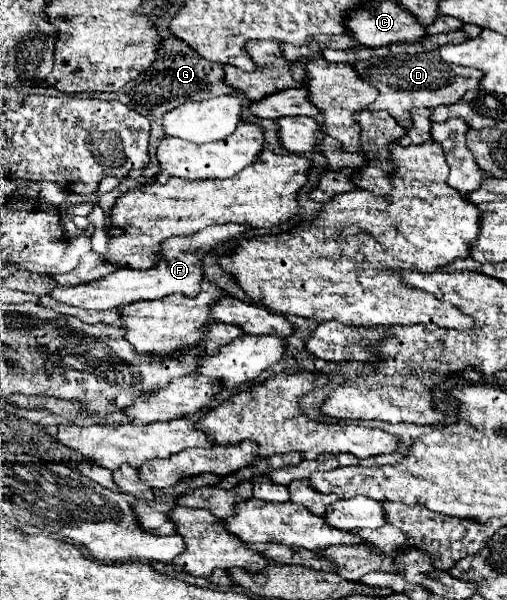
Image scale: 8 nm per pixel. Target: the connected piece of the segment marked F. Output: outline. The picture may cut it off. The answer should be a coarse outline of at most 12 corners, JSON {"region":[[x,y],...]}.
{"region":[[210,228],[162,242],[148,270],[116,270],[50,296],[110,310],[200,292],[200,258],[218,246]]}

